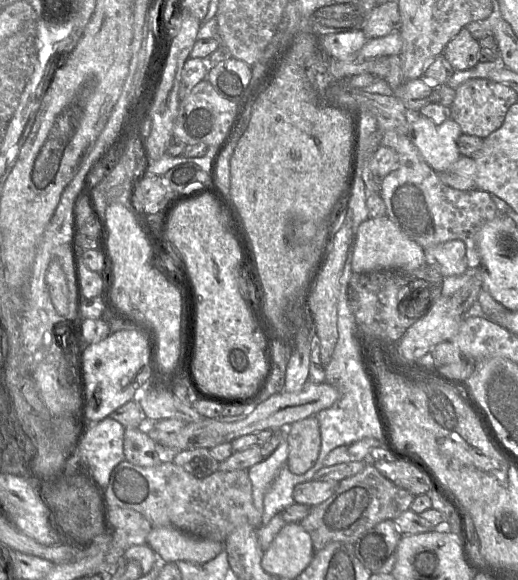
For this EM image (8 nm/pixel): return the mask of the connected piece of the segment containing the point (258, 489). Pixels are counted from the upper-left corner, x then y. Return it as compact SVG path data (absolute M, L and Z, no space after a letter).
M284 438L266 459L247 469L248 477L252 484L253 503L261 517L263 498L281 466L287 462L288 454L288 443Z

